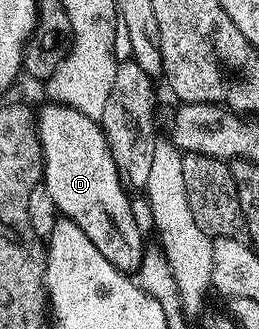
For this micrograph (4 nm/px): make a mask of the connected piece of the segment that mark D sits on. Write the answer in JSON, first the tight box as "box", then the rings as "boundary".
{"box":[37,102,144,273],"boundary":[[[47,102],[47,107],[37,112],[38,139],[42,143],[42,177],[44,186],[52,201],[58,206],[59,212],[65,218],[71,219],[80,229],[84,229],[88,241],[104,253],[104,257],[113,267],[123,273],[134,273],[142,266],[144,254],[144,232],[133,221],[133,209],[131,196],[127,188],[123,186],[118,175],[116,161],[110,152],[108,141],[99,126],[99,120],[84,117],[71,107],[65,107],[63,103]]]}

